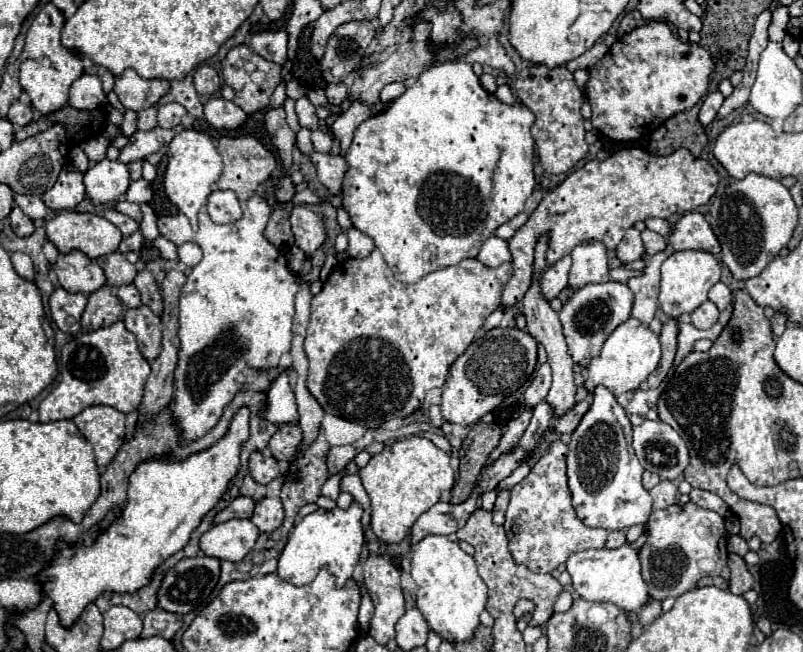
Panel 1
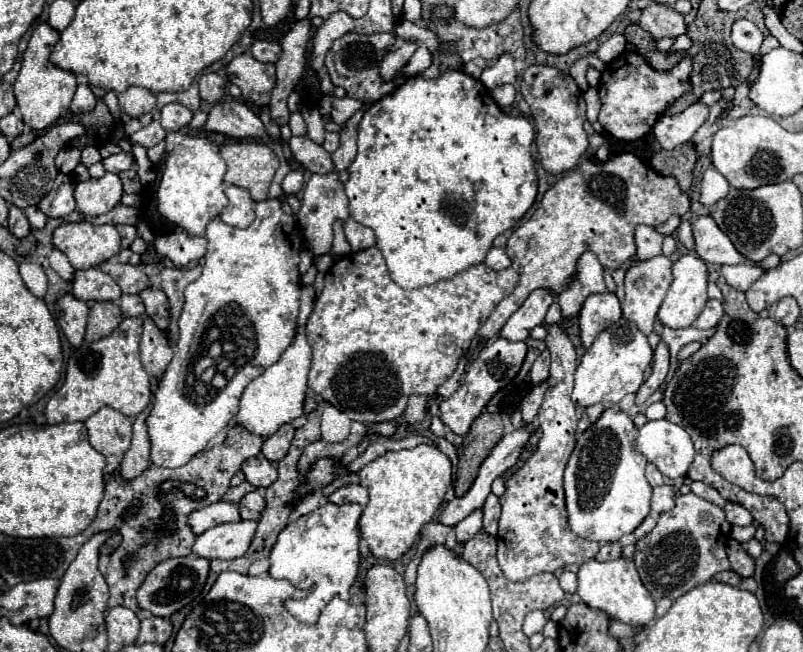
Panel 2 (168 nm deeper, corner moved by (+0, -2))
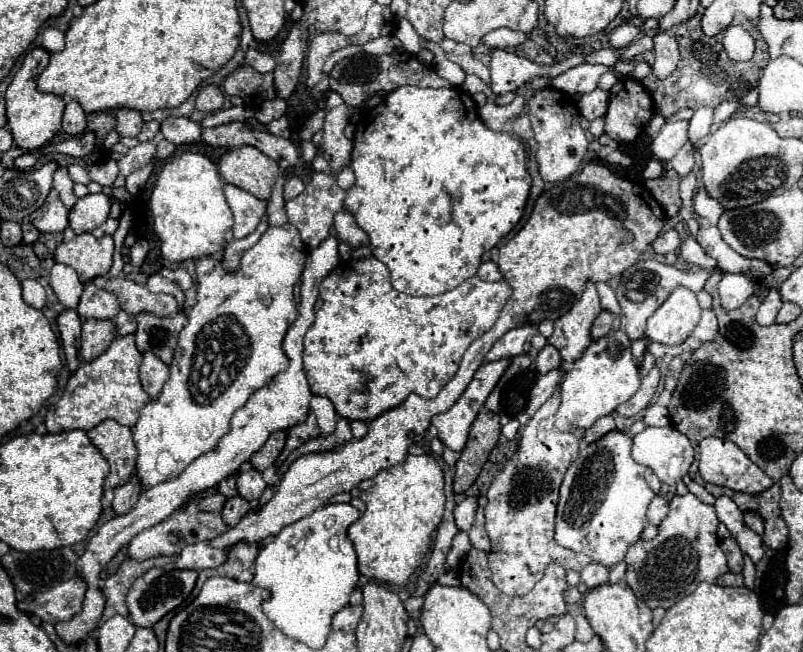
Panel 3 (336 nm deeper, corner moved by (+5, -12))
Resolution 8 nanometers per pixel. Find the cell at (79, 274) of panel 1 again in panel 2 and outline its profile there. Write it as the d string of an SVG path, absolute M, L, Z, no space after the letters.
M92 267L76 271L72 279L72 295L80 301L116 301L122 291L108 273Z

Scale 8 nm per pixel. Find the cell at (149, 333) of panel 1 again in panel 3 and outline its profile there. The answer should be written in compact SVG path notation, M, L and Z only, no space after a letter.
M143 353L143 361L139 365L139 377L143 383L143 389L151 399L155 399L163 387L163 383L169 379L169 367L153 353Z

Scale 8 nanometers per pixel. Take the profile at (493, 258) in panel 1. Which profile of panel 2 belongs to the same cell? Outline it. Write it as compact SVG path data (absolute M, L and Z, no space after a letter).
M492 247L484 259L484 265L494 269L494 271L500 271L500 269L508 269L510 267L510 259L506 255L504 249L498 249L498 247Z

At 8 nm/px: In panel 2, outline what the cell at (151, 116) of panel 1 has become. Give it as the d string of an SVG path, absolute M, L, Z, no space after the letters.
M154 119L148 127L132 133L128 139L130 139L130 143L138 143L138 145L142 145L142 147L148 149L148 147L154 147L156 143L160 143L164 137L166 137L166 131L162 129L160 121Z

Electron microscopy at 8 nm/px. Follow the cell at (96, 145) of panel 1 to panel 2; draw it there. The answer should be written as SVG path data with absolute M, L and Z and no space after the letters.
M84 147L82 149L82 161L80 161L82 165L90 167L90 165L94 165L98 161L102 161L102 155L100 155L100 151L96 147Z

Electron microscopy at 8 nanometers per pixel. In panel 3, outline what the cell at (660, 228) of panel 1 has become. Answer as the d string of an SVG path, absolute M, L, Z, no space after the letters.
M689 237L689 239L685 239L685 241L681 243L681 247L679 247L679 257L681 257L685 263L697 265L697 267L703 267L703 269L709 269L709 263L711 263L709 255L701 249L701 245L699 245L693 237Z

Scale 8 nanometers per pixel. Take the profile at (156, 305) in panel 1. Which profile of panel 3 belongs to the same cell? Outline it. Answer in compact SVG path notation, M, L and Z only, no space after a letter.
M139 313L137 315L137 349L141 353L151 351L163 363L171 363L173 349L177 347L177 335L185 327L185 313L177 313L173 317L159 317L155 313Z

